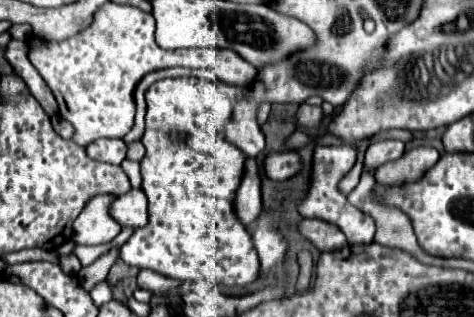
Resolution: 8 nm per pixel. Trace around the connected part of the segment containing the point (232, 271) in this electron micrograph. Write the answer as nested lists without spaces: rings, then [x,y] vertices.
[[[177,77],[166,78],[166,80],[158,80],[154,86],[148,88],[146,92],[146,104],[148,104],[148,112],[146,112],[146,132],[142,136],[142,144],[146,148],[146,156],[144,160],[140,162],[142,166],[142,190],[146,192],[148,196],[148,214],[150,214],[150,220],[144,228],[136,230],[130,240],[120,248],[120,260],[126,262],[128,266],[136,266],[136,268],[152,268],[164,276],[170,276],[170,278],[178,278],[178,280],[212,280],[220,286],[248,286],[252,282],[258,280],[258,256],[256,256],[256,250],[254,250],[254,244],[250,240],[250,234],[246,232],[246,226],[240,222],[240,218],[236,216],[236,210],[234,210],[234,198],[236,198],[236,190],[242,182],[242,176],[244,176],[244,164],[246,164],[246,154],[230,144],[226,140],[226,134],[224,134],[224,126],[228,124],[228,120],[232,118],[232,102],[226,94],[222,94],[214,83],[205,79],[199,79],[194,77]]]

